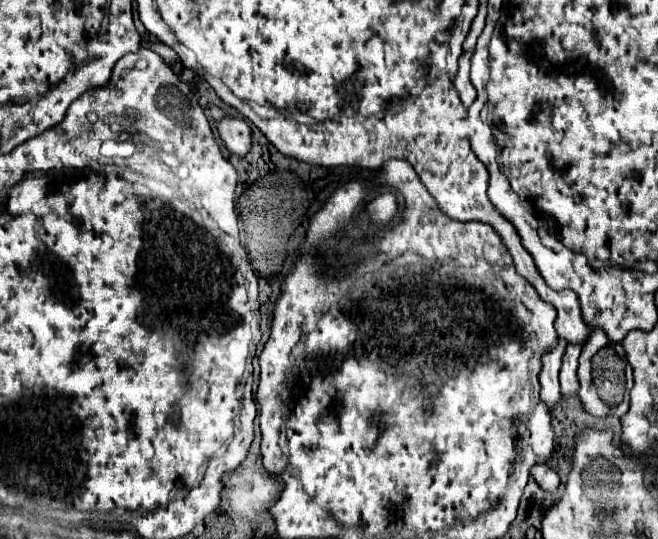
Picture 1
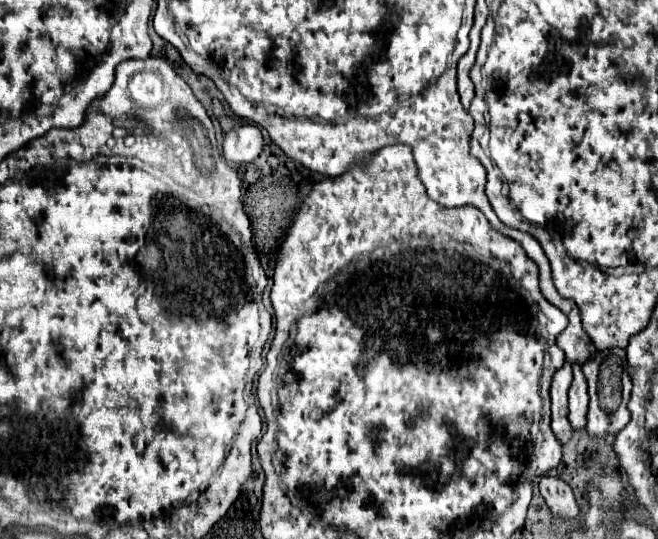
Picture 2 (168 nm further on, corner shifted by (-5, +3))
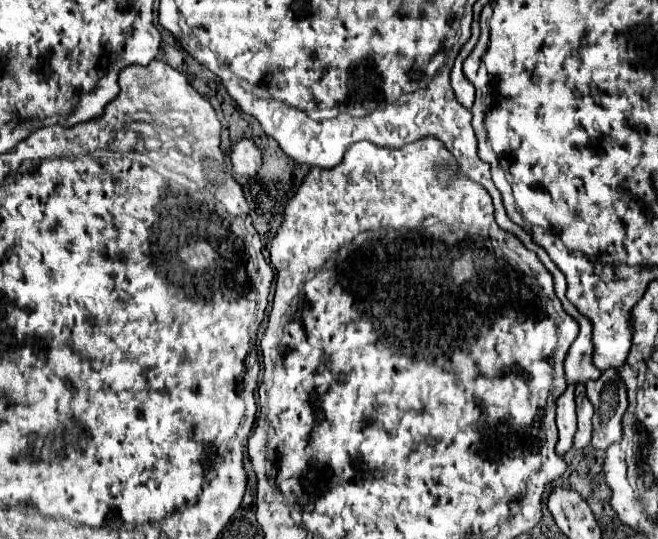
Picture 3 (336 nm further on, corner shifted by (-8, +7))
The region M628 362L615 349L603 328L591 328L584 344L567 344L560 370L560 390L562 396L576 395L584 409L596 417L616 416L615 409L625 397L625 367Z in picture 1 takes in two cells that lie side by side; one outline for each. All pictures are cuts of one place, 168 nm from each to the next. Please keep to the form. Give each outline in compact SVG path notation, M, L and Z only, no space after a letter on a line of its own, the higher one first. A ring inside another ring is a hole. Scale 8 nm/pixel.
M591 328L588 340L584 341L578 360L577 378L579 390L576 396L582 401L584 409L596 417L616 416L615 409L625 397L625 367L628 362L615 349L603 328Z
M567 344L560 370L560 390L562 396L576 395L579 390L577 378L578 360L583 344Z

